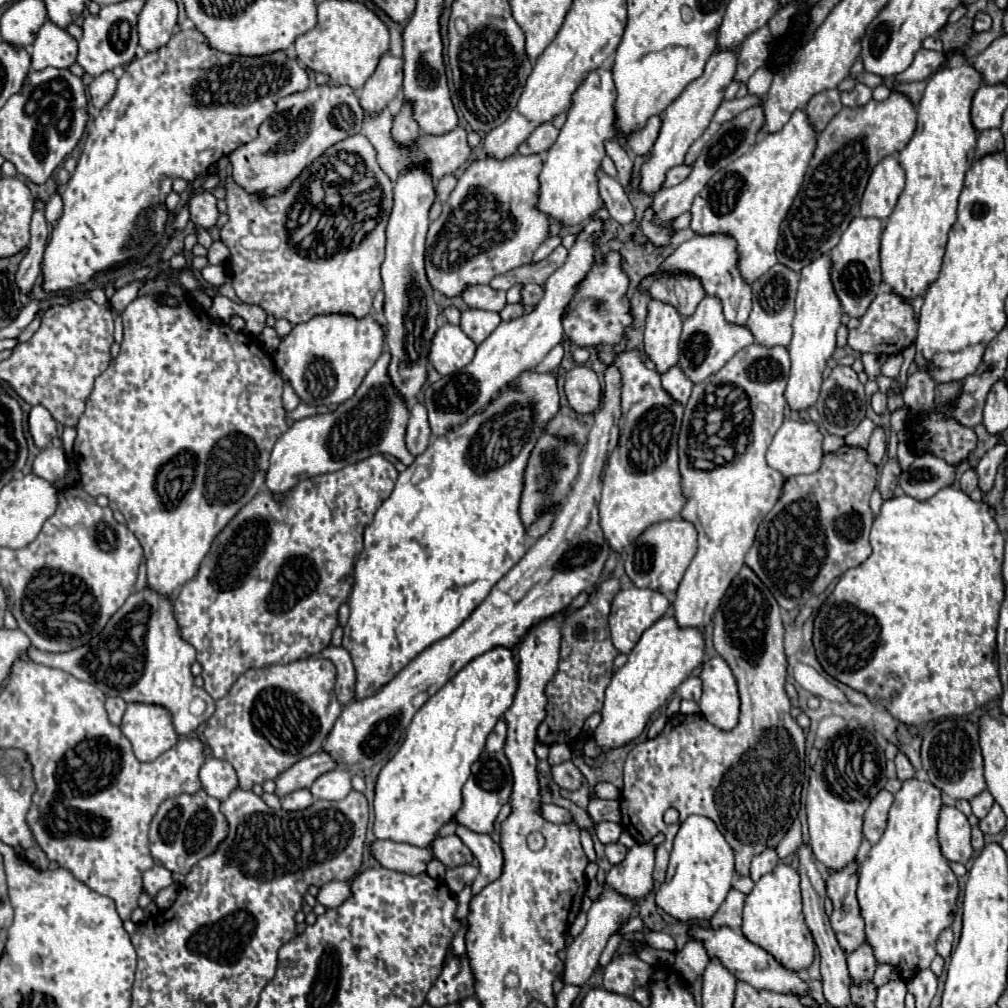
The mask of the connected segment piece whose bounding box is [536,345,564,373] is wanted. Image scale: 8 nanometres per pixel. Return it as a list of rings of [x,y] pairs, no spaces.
[[[556,345],[556,347],[544,357],[544,361],[536,367],[536,371],[546,373],[546,371],[550,371],[550,369],[558,369],[562,357],[564,357],[564,347],[562,347],[562,345]]]

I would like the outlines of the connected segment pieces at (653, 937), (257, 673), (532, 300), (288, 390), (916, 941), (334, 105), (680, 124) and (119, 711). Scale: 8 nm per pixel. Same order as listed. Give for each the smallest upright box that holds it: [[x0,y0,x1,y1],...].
[[644,933,676,953],[204,657,342,789],[522,283,544,309],[284,381,298,411],[858,779,958,983],[228,85,364,195],[642,49,738,193],[106,697,126,725]]

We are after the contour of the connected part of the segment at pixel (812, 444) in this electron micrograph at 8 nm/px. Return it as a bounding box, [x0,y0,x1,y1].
[766,417,824,479]

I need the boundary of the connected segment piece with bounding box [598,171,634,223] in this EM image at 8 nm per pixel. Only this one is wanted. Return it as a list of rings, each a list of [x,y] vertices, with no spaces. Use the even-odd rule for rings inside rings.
[[[598,171],[600,181],[600,195],[604,199],[604,205],[610,213],[610,217],[618,223],[632,223],[634,221],[634,209],[628,201],[628,195],[624,193],[618,179],[608,177],[604,171]]]

